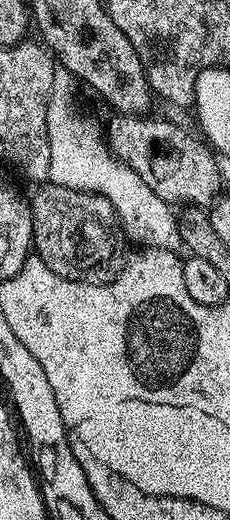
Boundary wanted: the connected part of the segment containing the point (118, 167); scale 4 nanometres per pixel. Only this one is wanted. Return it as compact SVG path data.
M58 68L54 72L53 96L47 107L47 135L51 143L49 181L107 199L111 207L115 207L126 238L137 237L139 244L146 245L146 250L176 246L179 241L179 217L174 206L159 199L159 195L155 195L131 167L114 156L101 125L97 126L91 118L77 114L73 106L73 84L75 78L65 68Z

